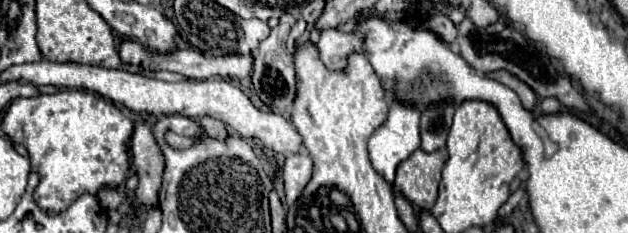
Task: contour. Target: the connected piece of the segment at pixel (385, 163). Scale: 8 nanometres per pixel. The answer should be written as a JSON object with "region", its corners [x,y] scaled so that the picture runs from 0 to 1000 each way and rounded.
{"region":[[[635,438],[623,446],[616,524],[597,558],[588,601],[588,670],[594,721],[626,790],[629,721],[635,695],[651,678],[667,635],[667,472],[658,455],[642,455]]]}

